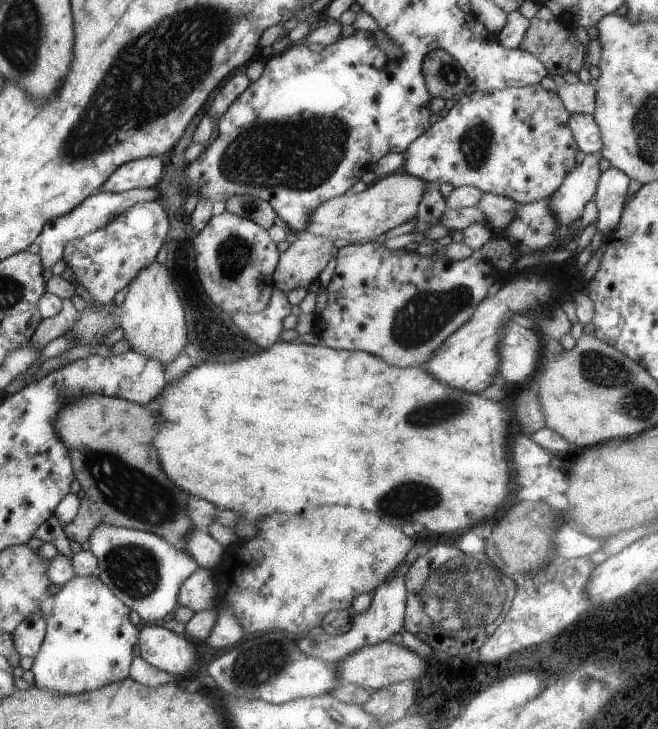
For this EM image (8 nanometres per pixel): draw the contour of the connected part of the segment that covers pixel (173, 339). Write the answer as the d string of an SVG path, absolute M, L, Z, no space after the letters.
M157 261L137 275L128 286L128 294L119 306L120 327L124 332L124 339L128 340L132 351L143 354L148 358L155 358L161 363L168 364L176 358L188 340L188 328L184 320L184 307L180 302L174 282L168 274L166 264Z

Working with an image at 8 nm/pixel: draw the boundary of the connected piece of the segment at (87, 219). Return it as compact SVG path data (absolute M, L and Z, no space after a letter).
M156 186L137 188L119 193L105 193L102 191L94 193L92 196L86 198L86 200L80 202L75 209L56 217L55 220L47 222L46 228L42 230L37 239L40 246L38 255L40 255L41 263L44 268L52 268L58 260L63 258L67 242L108 226L108 223L114 221L119 214L126 213L131 206L139 202L156 201L160 198L161 192Z

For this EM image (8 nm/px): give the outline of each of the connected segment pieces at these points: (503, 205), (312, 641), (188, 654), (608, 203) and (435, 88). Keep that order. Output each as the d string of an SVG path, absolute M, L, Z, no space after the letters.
M483 193L477 206L484 212L487 226L494 233L506 232L509 224L514 221L516 216L517 202L502 195Z
M389 574L387 580L372 593L368 610L352 616L353 625L348 632L341 635L312 634L310 632L304 640L298 642L298 648L307 655L341 663L360 649L389 640L396 632L402 632L402 626L405 626L404 608L406 608L405 576Z
M142 624L138 638L142 657L154 668L170 673L183 683L183 676L196 664L196 644L162 626Z
M608 167L600 175L598 188L593 200L598 209L597 230L608 236L618 224L621 212L627 202L626 192L630 178L616 167Z
M436 49L423 58L425 91L444 100L465 93L470 84L467 72L448 51Z

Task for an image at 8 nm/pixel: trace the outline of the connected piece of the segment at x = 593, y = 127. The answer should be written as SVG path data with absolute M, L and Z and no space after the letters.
M571 113L569 122L571 130L575 132L576 142L585 154L599 154L603 148L602 130L593 115L588 113Z

